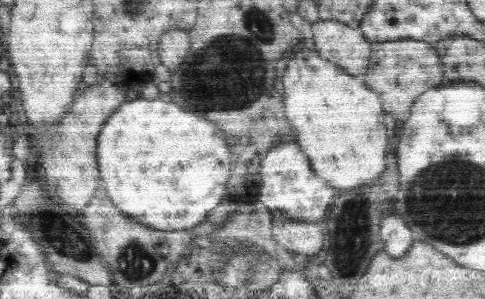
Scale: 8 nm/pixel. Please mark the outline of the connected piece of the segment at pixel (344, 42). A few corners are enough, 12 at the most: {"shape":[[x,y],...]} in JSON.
{"shape":[[312,23],[319,57],[363,77],[372,53],[363,31]]}

